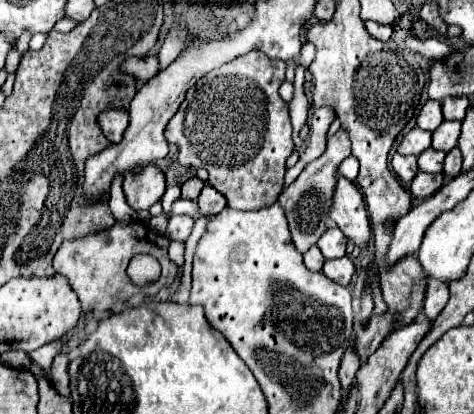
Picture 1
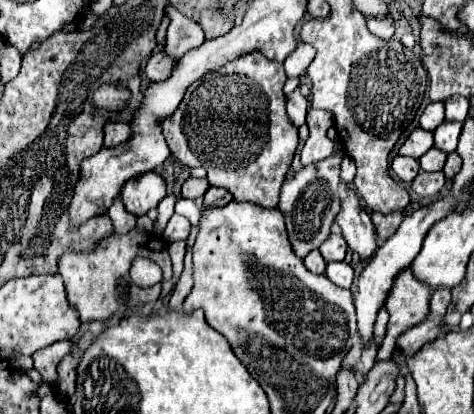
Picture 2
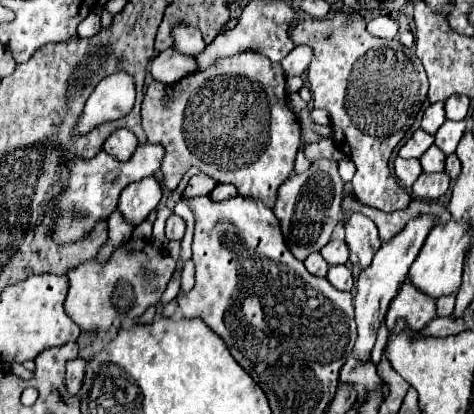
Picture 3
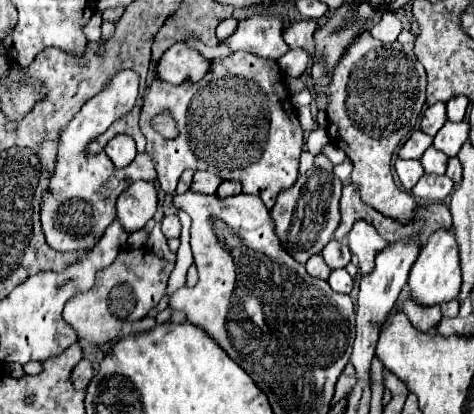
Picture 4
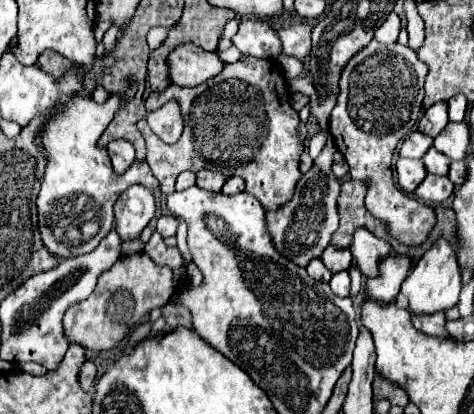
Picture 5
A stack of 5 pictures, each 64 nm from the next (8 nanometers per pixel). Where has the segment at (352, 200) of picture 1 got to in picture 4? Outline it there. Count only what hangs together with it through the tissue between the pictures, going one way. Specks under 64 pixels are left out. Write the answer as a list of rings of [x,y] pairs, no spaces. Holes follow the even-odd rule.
[[[358,220],[348,234],[348,246],[350,252],[358,256],[358,266],[362,274],[370,274],[374,270],[376,254],[382,252],[388,246],[388,242],[382,236],[378,236],[378,232],[370,228],[368,222]]]

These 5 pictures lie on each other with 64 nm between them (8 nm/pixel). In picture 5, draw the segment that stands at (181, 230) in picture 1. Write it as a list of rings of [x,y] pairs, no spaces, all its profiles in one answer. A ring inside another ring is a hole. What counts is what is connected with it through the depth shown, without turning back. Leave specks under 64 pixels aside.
[[[160,216],[156,222],[156,232],[162,236],[174,236],[178,228],[178,218],[176,216]]]

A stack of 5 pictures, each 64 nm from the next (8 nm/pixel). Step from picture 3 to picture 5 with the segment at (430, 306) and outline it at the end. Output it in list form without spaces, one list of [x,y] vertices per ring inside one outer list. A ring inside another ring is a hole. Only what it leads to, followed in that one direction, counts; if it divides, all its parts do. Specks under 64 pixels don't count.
[[[436,312],[432,316],[414,316],[412,322],[416,324],[416,328],[420,332],[426,332],[426,334],[432,334],[432,336],[440,336],[440,338],[446,338],[446,340],[452,338],[448,334],[448,330],[446,330],[446,316],[442,312]]]

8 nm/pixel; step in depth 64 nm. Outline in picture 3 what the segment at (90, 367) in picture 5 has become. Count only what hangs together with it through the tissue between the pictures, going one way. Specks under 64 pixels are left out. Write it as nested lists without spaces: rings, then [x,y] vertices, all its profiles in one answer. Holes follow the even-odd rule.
[[[76,358],[66,364],[66,388],[72,394],[78,394],[82,380],[84,380],[84,370],[86,370],[86,360]]]

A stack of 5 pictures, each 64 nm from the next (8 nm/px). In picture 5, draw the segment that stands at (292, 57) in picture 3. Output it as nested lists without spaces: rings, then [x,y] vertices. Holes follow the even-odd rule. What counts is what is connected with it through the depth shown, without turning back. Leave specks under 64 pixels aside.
[[[278,56],[276,62],[280,64],[284,76],[290,80],[290,78],[296,78],[300,72],[302,72],[302,60],[296,60],[296,58],[288,58],[288,56]]]

